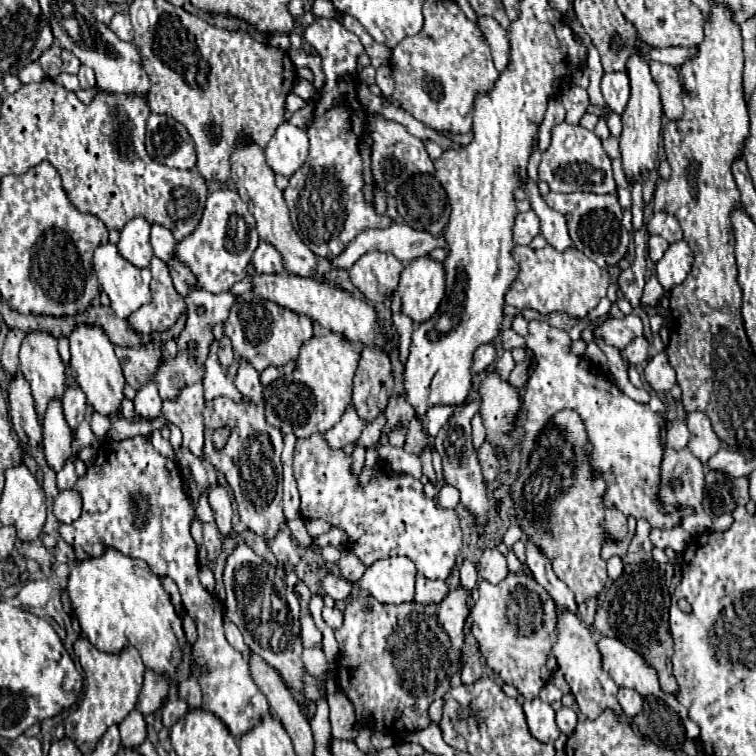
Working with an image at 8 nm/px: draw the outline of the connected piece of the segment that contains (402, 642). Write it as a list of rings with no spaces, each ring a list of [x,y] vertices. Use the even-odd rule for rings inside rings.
[[[462,587],[448,593],[440,605],[420,605],[420,603],[400,603],[400,605],[382,605],[372,595],[354,595],[350,597],[344,609],[344,623],[338,627],[336,641],[340,645],[340,655],[336,659],[336,683],[340,691],[354,705],[356,719],[366,719],[372,723],[374,731],[380,731],[390,737],[402,737],[412,731],[424,729],[430,725],[428,707],[434,699],[450,691],[450,679],[458,673],[460,649],[464,645],[464,619],[468,615],[466,593]],[[444,677],[444,693],[436,693],[440,679]]]

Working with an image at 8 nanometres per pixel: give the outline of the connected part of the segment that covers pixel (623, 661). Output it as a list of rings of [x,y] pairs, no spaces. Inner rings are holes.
[[[602,637],[598,641],[598,649],[604,663],[602,669],[614,679],[618,687],[634,689],[640,695],[656,695],[676,711],[681,719],[688,717],[688,710],[673,695],[660,691],[656,671],[648,667],[636,651],[626,647],[622,641],[610,637]]]

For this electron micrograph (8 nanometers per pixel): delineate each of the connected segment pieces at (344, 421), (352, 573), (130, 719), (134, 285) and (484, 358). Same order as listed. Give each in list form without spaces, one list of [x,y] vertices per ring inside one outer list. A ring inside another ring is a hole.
[[[348,407],[342,415],[342,419],[324,435],[328,447],[332,449],[342,449],[348,443],[356,443],[360,433],[364,431],[366,423],[358,417],[354,407]]]
[[[348,549],[342,551],[342,557],[338,561],[338,569],[340,569],[340,575],[348,581],[360,581],[360,577],[366,571],[364,563],[360,563],[360,559],[356,559],[356,555],[352,555],[352,551],[348,551]]]
[[[136,709],[118,725],[118,729],[120,729],[122,747],[126,749],[136,749],[146,739],[146,721]]]
[[[106,243],[94,251],[94,271],[102,291],[110,297],[110,307],[118,319],[128,319],[142,305],[150,303],[150,269],[138,269],[128,263],[116,249],[116,245]]]
[[[494,343],[480,345],[480,347],[476,349],[476,355],[474,355],[472,371],[474,371],[474,373],[482,373],[482,371],[486,371],[494,361],[496,361],[496,347],[494,347]]]

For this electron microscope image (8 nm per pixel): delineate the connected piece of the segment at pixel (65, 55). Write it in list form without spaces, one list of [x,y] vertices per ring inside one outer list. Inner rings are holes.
[[[62,51],[61,58],[61,72],[68,73],[68,75],[76,75],[76,73],[78,73],[78,69],[80,69],[80,61],[78,61],[70,51]]]

